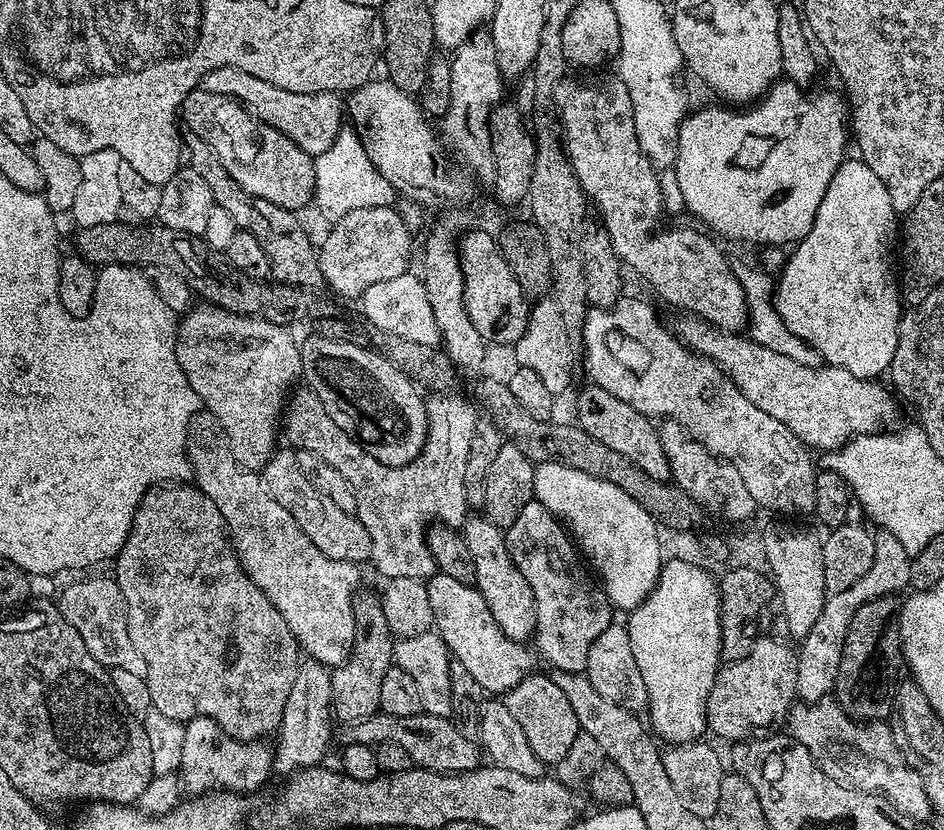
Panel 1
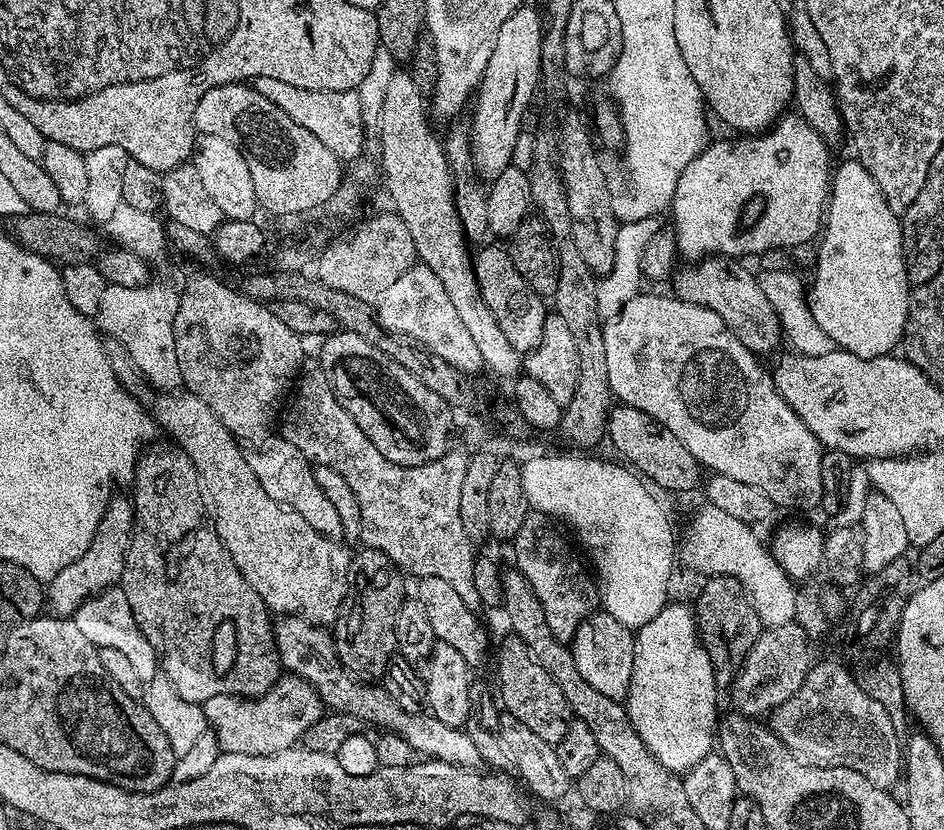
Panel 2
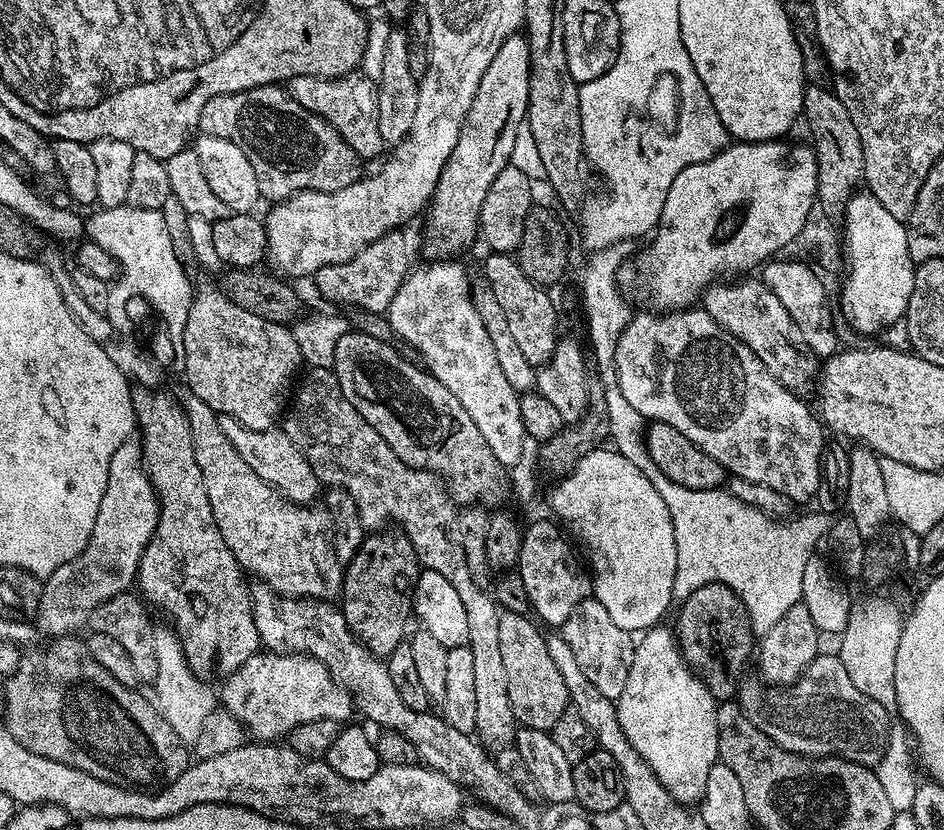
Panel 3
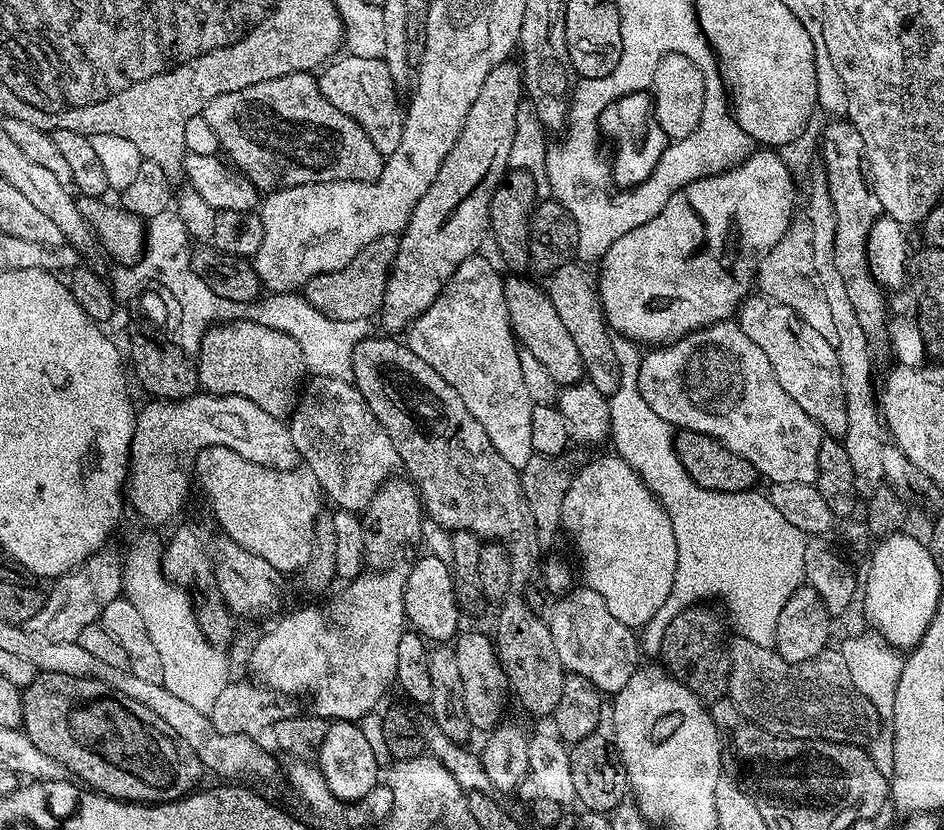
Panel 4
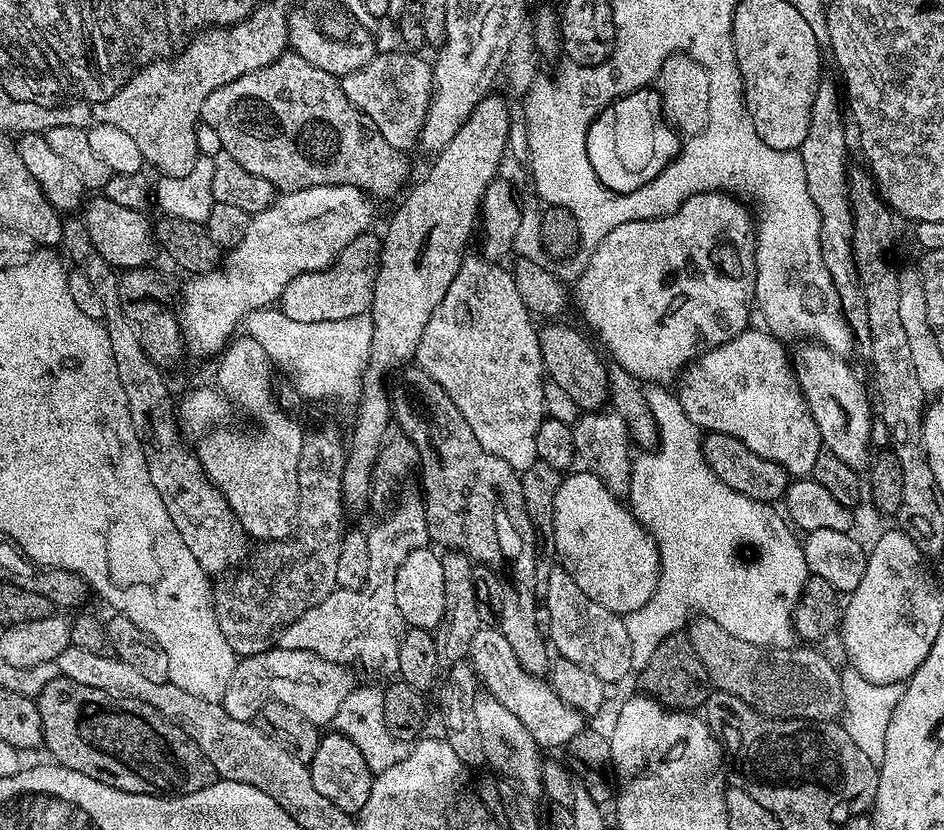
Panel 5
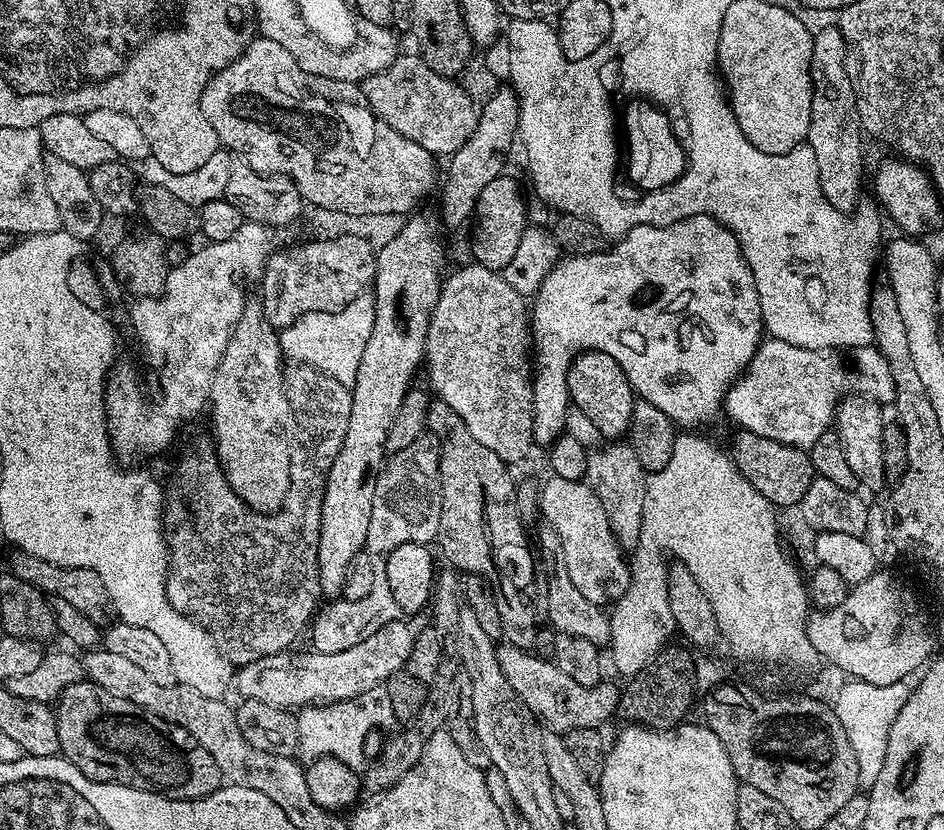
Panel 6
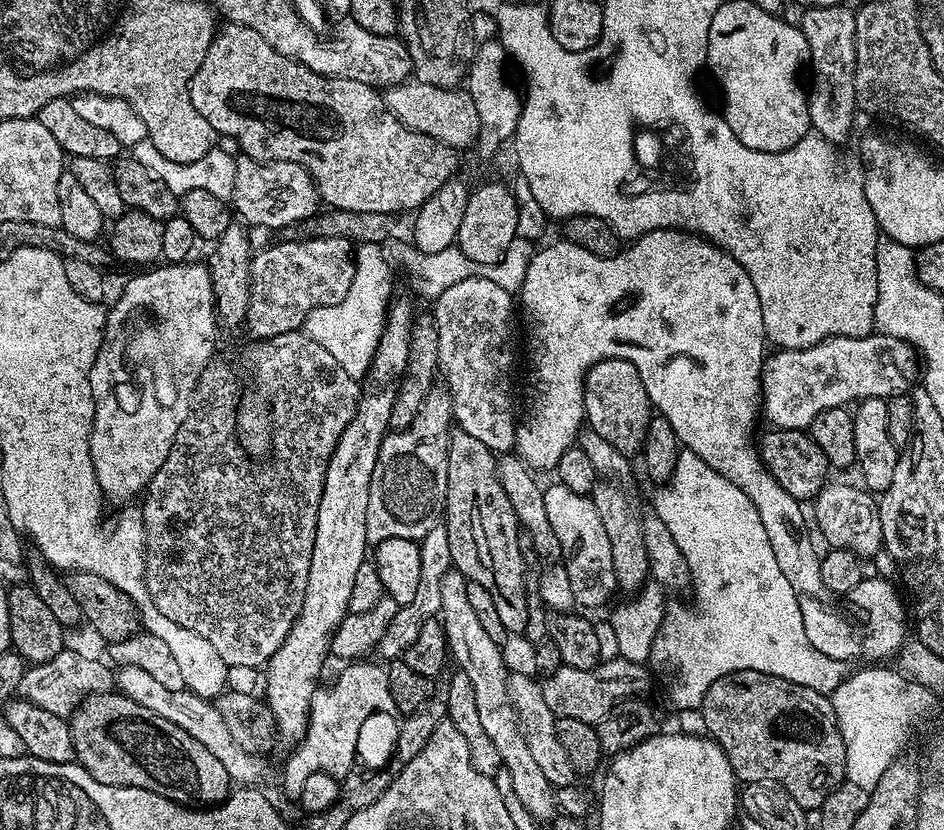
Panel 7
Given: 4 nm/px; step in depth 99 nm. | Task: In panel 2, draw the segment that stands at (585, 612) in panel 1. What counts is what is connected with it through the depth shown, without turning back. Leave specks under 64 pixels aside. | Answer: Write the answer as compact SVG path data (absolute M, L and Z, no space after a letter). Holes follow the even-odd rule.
M529 511L526 522L522 522L522 530L518 530L514 544L517 546L517 554L528 560L526 575L546 610L546 622L550 622L554 638L570 642L580 623L597 611L598 585L589 569L580 565L579 558L572 553L571 546L560 537L559 531L561 532L561 529L552 517L545 516L543 512Z

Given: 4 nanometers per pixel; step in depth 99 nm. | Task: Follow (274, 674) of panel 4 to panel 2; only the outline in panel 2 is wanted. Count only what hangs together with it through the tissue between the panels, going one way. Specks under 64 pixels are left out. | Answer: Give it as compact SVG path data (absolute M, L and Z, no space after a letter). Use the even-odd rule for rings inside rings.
M291 674L281 675L272 689L255 698L215 696L204 701L202 707L207 727L214 733L219 747L226 752L251 756L278 754L297 747L304 732L326 712L326 705L316 693L316 687Z

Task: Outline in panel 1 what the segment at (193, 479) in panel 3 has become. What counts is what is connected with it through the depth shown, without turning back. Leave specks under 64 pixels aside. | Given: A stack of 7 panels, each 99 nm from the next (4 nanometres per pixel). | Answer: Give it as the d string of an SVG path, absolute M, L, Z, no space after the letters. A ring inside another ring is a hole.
M160 482L148 489L134 514L132 529L128 541L122 546L120 553L114 557L116 585L122 590L122 598L128 607L128 629L130 642L134 642L134 650L142 654L146 661L146 674L143 676L150 686L150 698L155 711L161 712L166 718L174 718L181 722L195 720L198 716L205 716L216 723L225 736L245 742L260 742L277 731L280 719L286 706L286 698L290 698L290 690L294 687L294 678L298 678L298 670L302 663L302 649L297 644L286 618L278 614L274 602L266 598L266 594L258 586L254 586L252 579L244 572L240 565L240 558L236 554L232 541L229 540L224 526L222 514L218 514L218 506L206 498L201 488L192 482Z

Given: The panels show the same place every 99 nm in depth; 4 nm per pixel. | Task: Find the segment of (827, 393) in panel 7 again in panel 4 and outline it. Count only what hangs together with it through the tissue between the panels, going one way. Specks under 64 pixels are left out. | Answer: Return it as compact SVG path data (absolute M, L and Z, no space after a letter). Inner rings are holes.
M721 322L699 328L673 344L645 352L639 357L640 369L634 379L658 418L680 430L712 436L750 462L757 474L772 484L815 484L820 427L778 386L766 354L742 334L739 323Z

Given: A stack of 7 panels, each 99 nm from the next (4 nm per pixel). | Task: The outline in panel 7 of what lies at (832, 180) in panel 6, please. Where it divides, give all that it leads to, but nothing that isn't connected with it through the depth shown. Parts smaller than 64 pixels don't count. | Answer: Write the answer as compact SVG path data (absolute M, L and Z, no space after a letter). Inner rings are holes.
M843 3L821 8L809 8L803 13L805 16L798 20L798 27L804 33L808 47L808 60L812 64L812 88L808 92L808 113L815 135L826 138L834 145L842 142L852 132L852 123L858 117L856 102L856 14L850 7L843 8Z

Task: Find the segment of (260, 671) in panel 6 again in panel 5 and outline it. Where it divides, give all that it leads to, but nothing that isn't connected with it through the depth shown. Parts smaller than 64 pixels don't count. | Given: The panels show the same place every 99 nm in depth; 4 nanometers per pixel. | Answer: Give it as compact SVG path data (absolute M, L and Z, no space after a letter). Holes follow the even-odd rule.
M272 646L237 661L220 703L232 718L246 722L253 721L266 705L280 703L322 728L339 717L341 703L354 687L349 672L345 665L324 660L312 651Z

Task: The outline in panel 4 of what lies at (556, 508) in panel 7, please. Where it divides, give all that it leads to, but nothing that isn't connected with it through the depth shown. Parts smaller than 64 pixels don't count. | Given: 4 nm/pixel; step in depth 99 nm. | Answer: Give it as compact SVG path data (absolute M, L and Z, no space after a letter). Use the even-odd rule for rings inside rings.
M600 456L587 464L588 461L577 471L570 490L566 490L560 522L580 555L580 564L584 567L583 583L592 588L602 602L606 602L610 614L614 614L618 622L633 630L640 630L650 622L650 618L654 618L654 614L658 614L662 602L670 598L670 590L674 586L674 570L678 566L678 542L674 542L674 526L659 500L621 456Z

